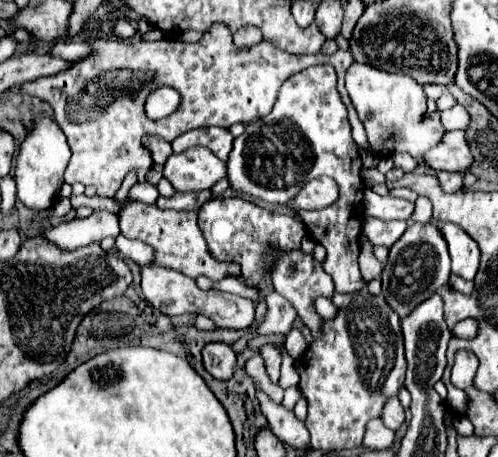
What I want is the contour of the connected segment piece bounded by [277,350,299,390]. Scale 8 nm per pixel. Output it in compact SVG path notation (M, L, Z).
M283 350L283 364L281 364L281 382L277 382L283 390L289 386L297 386L299 384L299 376L297 370L293 366L293 360L289 358L289 354L285 354Z

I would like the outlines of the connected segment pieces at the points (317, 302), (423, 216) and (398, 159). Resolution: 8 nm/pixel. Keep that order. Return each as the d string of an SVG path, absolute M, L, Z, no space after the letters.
M319 296L319 298L313 300L313 306L315 306L315 312L317 312L323 320L331 320L331 318L337 314L337 306L333 306L329 298Z
M419 196L415 201L415 208L411 214L411 222L427 224L432 217L432 204L427 197Z
M391 152L391 158L393 158L395 166L401 168L403 172L411 172L417 168L417 160L409 152Z

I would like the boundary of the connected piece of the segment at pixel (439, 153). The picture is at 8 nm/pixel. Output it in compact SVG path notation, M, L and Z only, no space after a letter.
M449 130L443 134L441 142L423 154L425 166L433 170L447 172L465 172L469 164L473 164L473 156L469 156L469 146L465 142L463 130Z

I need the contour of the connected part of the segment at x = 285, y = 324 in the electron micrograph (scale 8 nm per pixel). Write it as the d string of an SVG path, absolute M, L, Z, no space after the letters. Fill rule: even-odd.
M271 292L265 298L267 312L259 322L255 336L271 336L271 334L287 334L291 332L291 324L295 320L295 308L283 300L277 292Z

